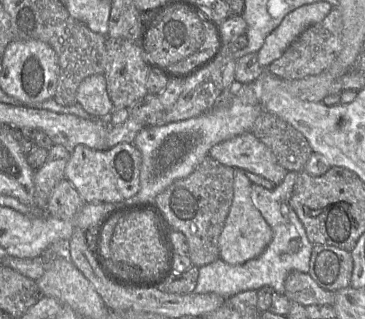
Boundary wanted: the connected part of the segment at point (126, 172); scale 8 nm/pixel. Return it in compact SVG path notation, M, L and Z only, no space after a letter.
M120 142L107 150L77 145L71 150L65 178L76 188L85 203L122 203L140 190L141 153L134 143Z

